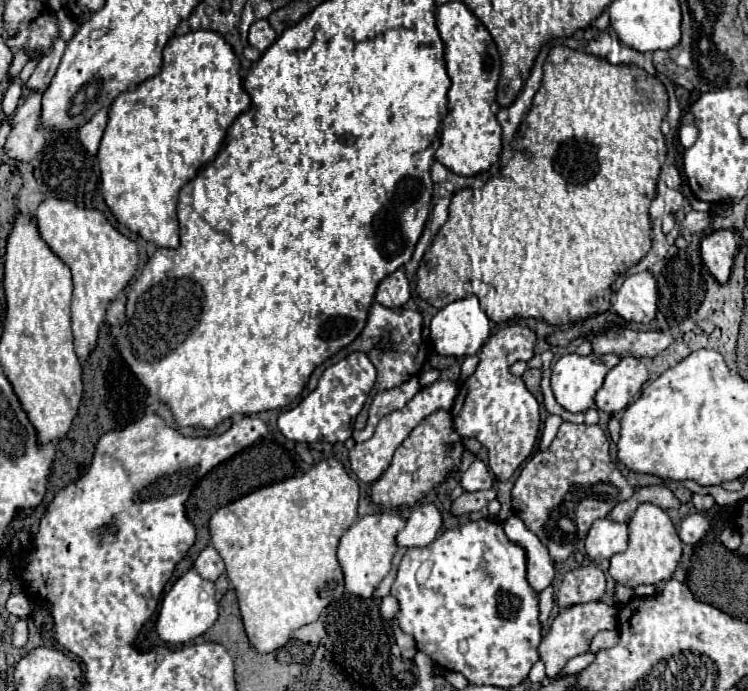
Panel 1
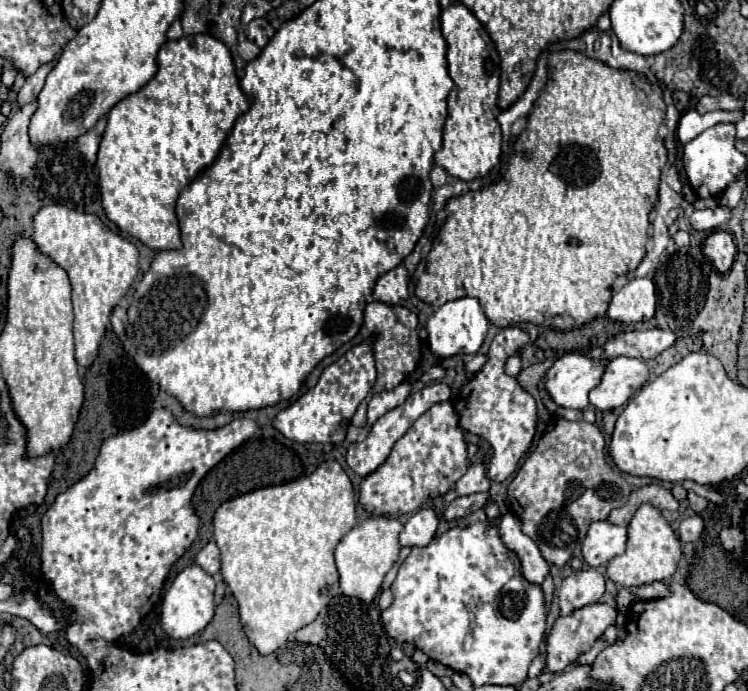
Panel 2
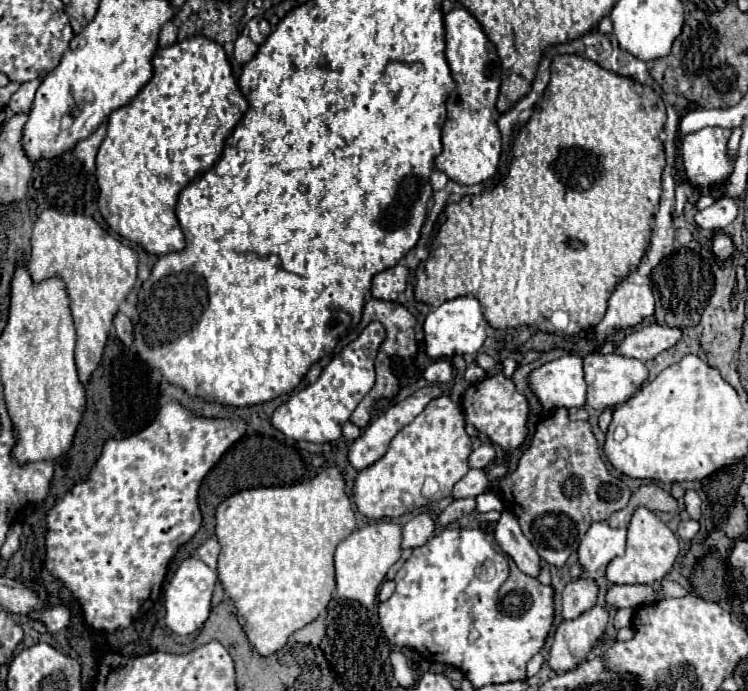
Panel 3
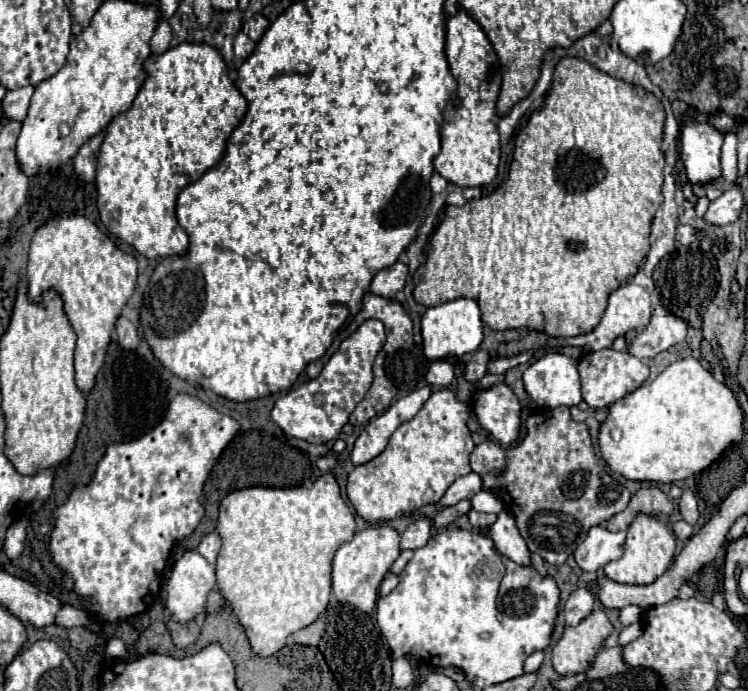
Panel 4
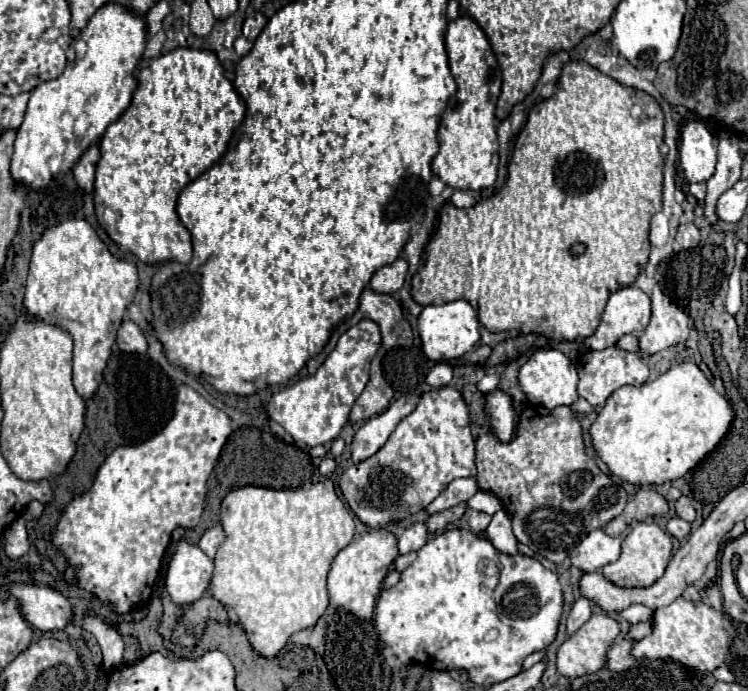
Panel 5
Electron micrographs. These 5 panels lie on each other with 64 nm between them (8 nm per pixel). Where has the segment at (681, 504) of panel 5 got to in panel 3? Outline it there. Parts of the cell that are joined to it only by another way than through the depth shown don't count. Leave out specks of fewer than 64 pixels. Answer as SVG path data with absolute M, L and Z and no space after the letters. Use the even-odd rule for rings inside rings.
M686 490L686 494L684 494L684 506L686 506L686 512L688 512L688 516L692 520L700 518L700 496L694 490Z

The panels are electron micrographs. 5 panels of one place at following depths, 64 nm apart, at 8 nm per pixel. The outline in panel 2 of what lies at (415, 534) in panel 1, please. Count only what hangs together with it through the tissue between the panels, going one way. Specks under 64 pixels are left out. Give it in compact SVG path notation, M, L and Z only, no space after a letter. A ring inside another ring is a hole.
M422 508L410 516L410 520L404 526L404 532L400 534L402 546L426 546L438 528L438 518L432 508Z

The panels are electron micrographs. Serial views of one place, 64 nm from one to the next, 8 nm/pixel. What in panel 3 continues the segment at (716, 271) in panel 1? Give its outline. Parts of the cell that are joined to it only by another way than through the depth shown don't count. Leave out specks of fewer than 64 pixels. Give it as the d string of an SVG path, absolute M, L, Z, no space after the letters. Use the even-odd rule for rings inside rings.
M718 234L712 240L712 250L716 250L716 256L726 260L732 254L732 240L726 234Z

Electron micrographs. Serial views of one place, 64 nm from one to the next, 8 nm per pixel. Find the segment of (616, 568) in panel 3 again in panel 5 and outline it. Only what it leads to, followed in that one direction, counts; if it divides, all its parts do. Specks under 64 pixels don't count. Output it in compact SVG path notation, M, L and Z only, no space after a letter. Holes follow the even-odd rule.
M638 522L632 532L622 540L622 554L616 562L602 568L606 580L620 588L646 588L652 586L666 570L672 556L672 538L656 522Z

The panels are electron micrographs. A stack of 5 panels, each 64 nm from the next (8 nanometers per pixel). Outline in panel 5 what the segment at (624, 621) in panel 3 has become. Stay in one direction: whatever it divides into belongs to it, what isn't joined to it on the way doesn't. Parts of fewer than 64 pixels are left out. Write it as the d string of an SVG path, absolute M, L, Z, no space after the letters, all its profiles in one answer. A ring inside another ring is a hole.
M636 604L636 606L628 606L626 610L622 610L620 612L620 616L624 618L624 620L628 620L630 624L638 624L638 622L646 622L646 620L650 620L652 618L652 610L650 608L646 608L646 606L642 606L642 604Z

